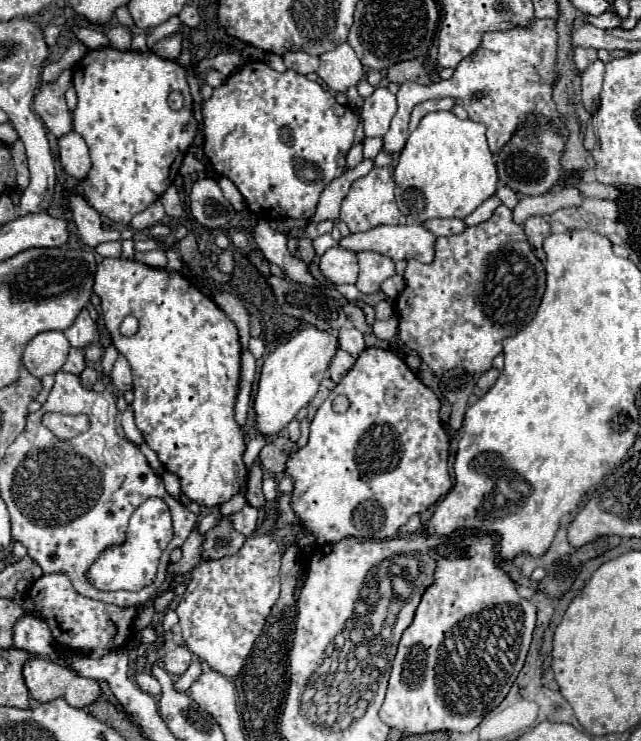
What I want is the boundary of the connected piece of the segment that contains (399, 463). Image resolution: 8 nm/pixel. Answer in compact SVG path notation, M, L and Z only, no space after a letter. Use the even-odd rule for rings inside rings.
M365 348L355 366L343 376L329 398L319 406L307 446L291 454L287 460L287 474L295 482L291 506L301 522L317 536L319 544L339 542L343 538L395 538L399 528L407 524L413 514L425 512L443 494L451 490L448 458L450 438L439 418L441 400L425 386L415 372L391 350ZM337 394L349 396L349 410L337 414L331 402Z

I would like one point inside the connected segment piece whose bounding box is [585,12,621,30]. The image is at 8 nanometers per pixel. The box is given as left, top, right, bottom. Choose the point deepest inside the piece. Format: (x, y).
(604, 21)

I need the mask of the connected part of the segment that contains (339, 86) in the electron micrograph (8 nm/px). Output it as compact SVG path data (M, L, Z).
M339 44L335 50L321 56L317 74L331 90L347 92L349 86L355 86L363 78L363 64L349 44Z

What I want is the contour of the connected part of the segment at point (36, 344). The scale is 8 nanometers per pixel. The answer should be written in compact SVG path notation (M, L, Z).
M41 332L25 346L23 364L37 378L55 374L65 364L69 348L71 344L61 332Z

